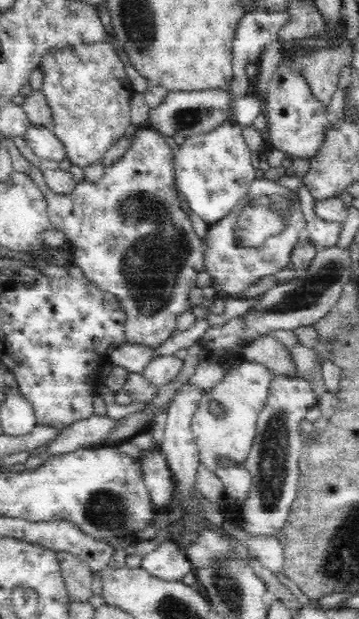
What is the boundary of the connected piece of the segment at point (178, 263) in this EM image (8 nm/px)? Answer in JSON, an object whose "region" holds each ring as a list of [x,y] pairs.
{"region":[[[147,126],[136,134],[134,147],[122,159],[108,165],[100,179],[77,182],[68,194],[56,193],[40,169],[29,165],[29,175],[45,199],[49,229],[60,233],[63,243],[70,249],[65,253],[72,259],[70,265],[80,269],[84,279],[94,282],[118,300],[122,341],[147,350],[156,350],[176,333],[178,317],[193,306],[190,291],[196,285],[196,275],[205,271],[202,262],[204,242],[196,236],[192,221],[182,210],[181,201],[171,186],[169,159],[165,137]]]}

